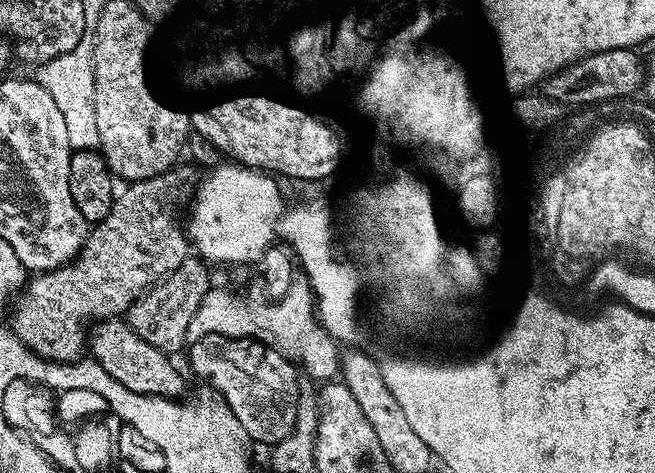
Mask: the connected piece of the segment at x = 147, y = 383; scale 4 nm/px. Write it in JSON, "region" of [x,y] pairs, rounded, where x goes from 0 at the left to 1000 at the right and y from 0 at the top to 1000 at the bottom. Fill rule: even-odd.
{"region":[[[159,672],[133,704],[131,736],[137,740],[139,759],[154,770],[162,789],[192,816],[220,837],[273,839],[281,820],[281,803],[272,780],[263,772],[264,755],[258,746],[238,738],[229,723],[209,710],[200,687],[183,672]]]}

